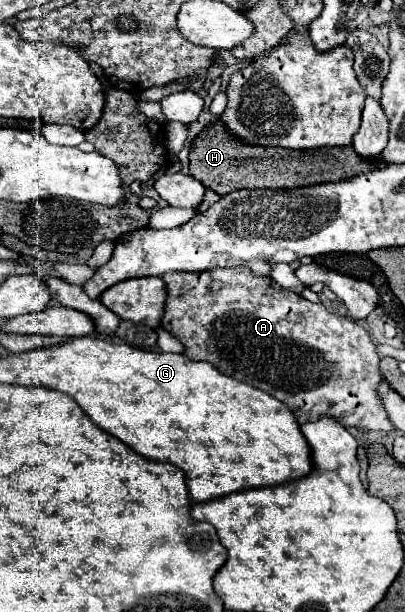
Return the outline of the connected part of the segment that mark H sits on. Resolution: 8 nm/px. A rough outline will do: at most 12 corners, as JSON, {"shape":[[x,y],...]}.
{"shape":[[207,107],[191,175],[219,195],[305,187],[375,167],[353,147],[243,145]]}

